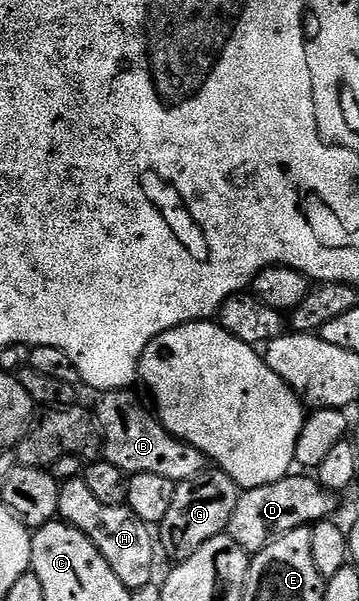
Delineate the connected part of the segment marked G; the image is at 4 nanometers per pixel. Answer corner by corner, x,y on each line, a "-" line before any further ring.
208,470
192,480
178,481
173,506
169,506
169,514
165,514
157,528
157,540
162,551
164,548
172,556
172,561
187,560
197,554
205,542
224,535
227,523
233,518
233,510
237,510
240,495
240,485
234,484
221,470

